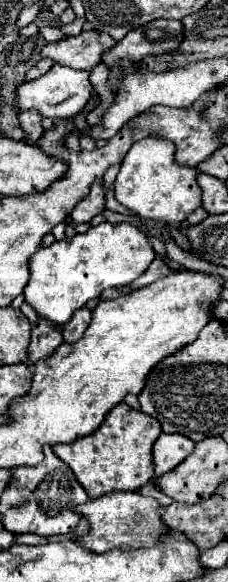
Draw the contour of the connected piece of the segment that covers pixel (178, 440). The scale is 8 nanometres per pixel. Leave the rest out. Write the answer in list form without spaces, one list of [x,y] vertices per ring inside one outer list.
[[[162,434],[152,448],[152,460],[154,460],[152,480],[174,470],[188,454],[192,454],[194,446],[196,444],[182,434]]]

